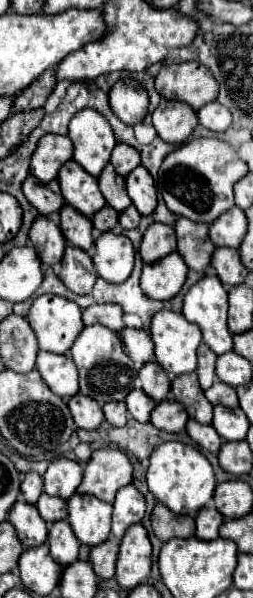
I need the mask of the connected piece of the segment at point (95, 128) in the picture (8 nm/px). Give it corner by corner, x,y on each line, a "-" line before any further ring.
80,110
70,122
68,136
74,144
74,160
92,176
100,176
116,146
108,120
96,110

